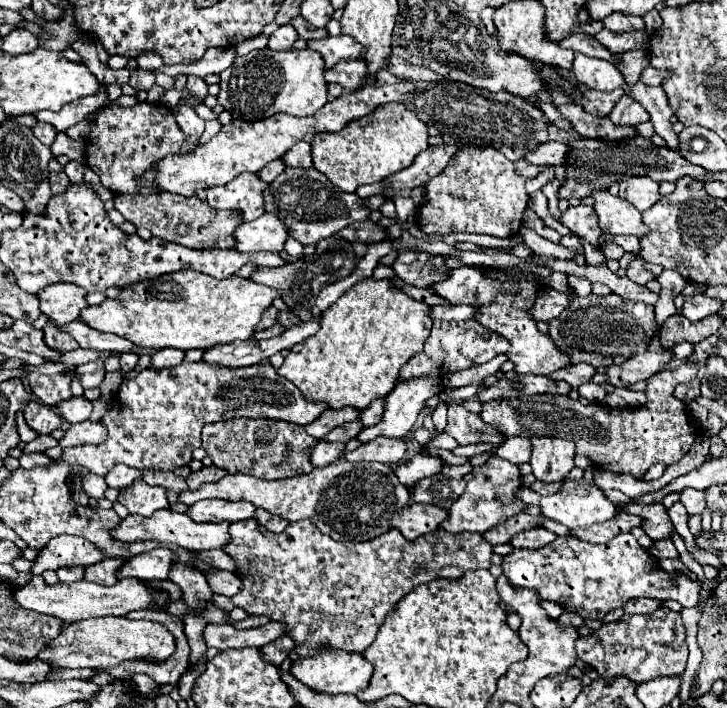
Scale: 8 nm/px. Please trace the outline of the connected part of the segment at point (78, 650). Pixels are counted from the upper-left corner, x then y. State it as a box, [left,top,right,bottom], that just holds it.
[38,616,176,670]

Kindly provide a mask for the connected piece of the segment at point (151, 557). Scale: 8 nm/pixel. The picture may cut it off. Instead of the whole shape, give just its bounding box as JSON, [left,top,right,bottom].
[118,548,174,580]

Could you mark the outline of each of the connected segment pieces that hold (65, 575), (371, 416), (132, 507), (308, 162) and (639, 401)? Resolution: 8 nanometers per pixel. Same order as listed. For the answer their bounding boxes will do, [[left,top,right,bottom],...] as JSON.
[[56,568,86,584],[360,400,384,428],[118,480,170,516],[284,142,312,168],[614,388,646,406]]

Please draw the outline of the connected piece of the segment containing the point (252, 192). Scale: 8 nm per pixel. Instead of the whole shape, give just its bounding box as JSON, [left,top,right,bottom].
[206,174,270,222]

